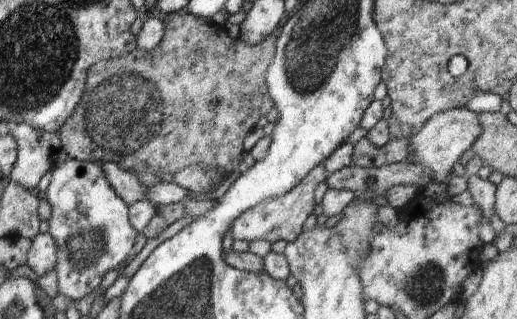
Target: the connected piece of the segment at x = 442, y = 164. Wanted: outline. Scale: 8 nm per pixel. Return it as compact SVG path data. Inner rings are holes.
M456 107L444 112L436 113L432 115L424 127L410 136L410 159L414 161L414 164L424 165L428 167L434 177L442 183L446 181L448 175L453 174L453 167L456 162L459 161L462 153L467 151L474 145L474 142L482 133L482 127L480 127L480 119L478 119L478 113L470 111L466 107Z

